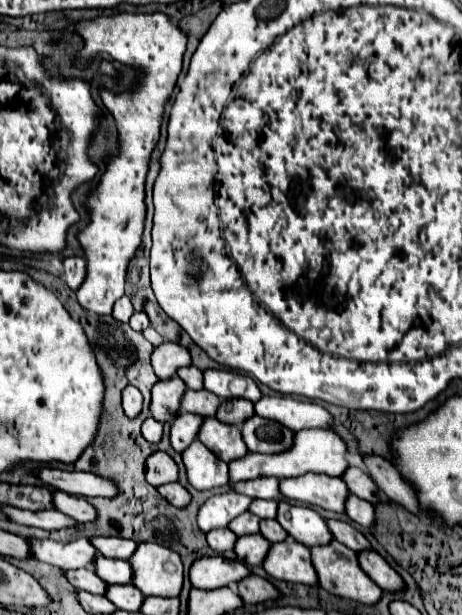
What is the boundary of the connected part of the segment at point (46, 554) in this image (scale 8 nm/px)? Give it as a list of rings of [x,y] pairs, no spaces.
[[[28,537],[32,541],[32,559],[42,561],[42,563],[50,563],[56,565],[60,569],[80,569],[80,567],[90,567],[92,559],[96,557],[96,549],[90,545],[90,541],[86,537],[74,539],[70,543],[58,543],[54,539],[36,539],[36,537]]]

